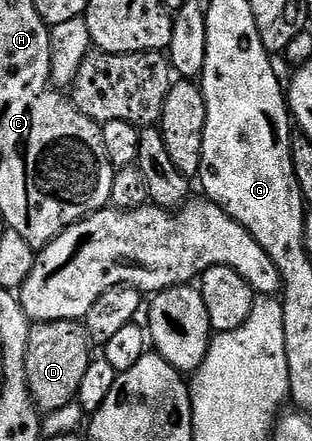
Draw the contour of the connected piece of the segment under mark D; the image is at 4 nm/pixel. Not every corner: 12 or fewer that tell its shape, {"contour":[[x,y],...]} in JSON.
{"contour":[[73,322],[30,332],[26,385],[39,412],[75,402],[87,356]]}

